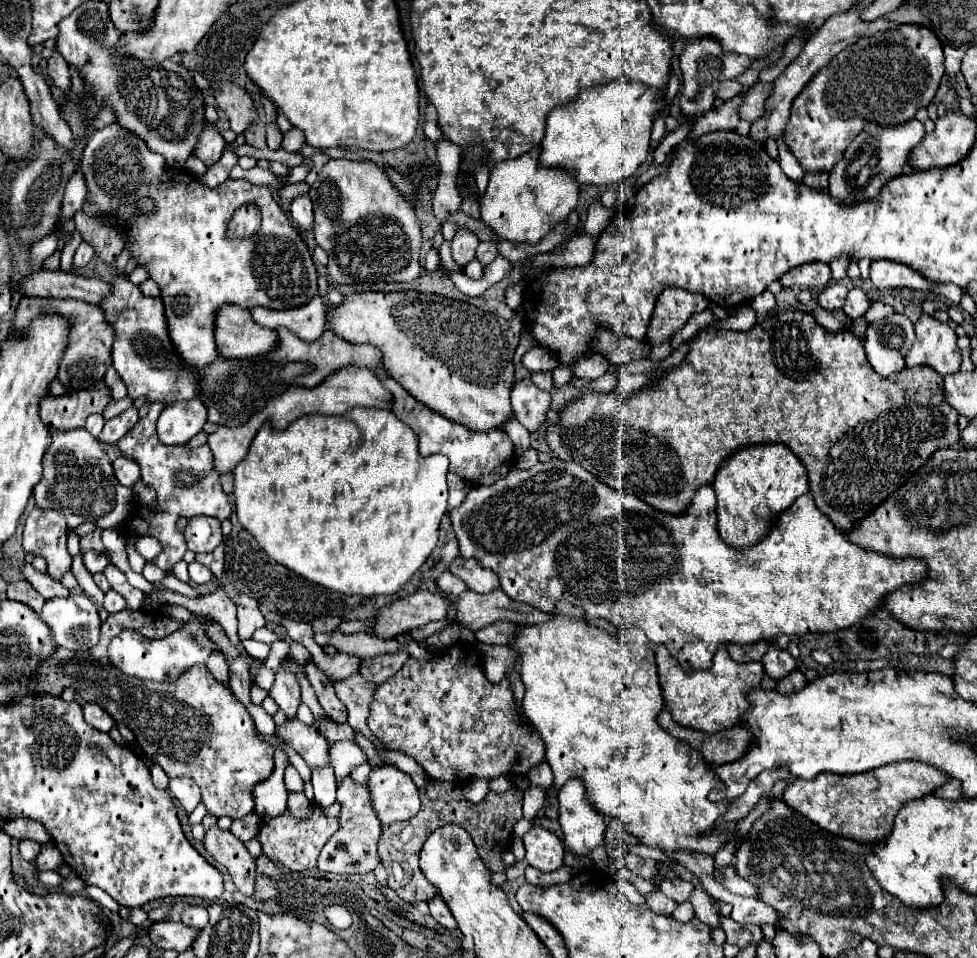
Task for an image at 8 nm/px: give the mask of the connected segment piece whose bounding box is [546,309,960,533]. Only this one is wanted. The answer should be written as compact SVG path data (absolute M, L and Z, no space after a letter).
M788 309L788 311L778 311L768 321L756 323L748 331L726 331L726 329L706 329L700 331L692 343L690 343L690 353L686 355L684 363L671 367L663 377L657 378L648 385L648 389L642 389L634 393L630 399L618 397L614 391L610 393L592 393L588 391L582 399L572 401L562 413L560 413L560 423L548 427L546 441L554 455L564 461L576 461L584 469L588 469L592 475L596 475L602 483L628 491L642 499L644 503L652 505L654 509L660 509L664 513L680 515L684 513L694 497L694 491L700 489L702 485L710 485L722 465L732 453L736 453L742 447L758 445L758 443L784 443L798 459L806 465L808 477L810 477L810 493L814 495L814 501L818 509L844 533L852 531L876 505L884 503L888 495L892 495L900 485L904 485L922 465L932 457L936 449L944 447L960 447L960 431L958 431L958 413L944 401L944 379L930 367L914 367L914 369L902 369L896 375L896 381L892 379L882 379L872 365L868 365L866 353L862 339L854 335L850 329L842 329L836 333L826 331L816 323L816 319L810 313L798 311L798 309Z

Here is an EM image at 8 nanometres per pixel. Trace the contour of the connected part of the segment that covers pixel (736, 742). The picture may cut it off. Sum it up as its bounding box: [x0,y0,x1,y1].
[658,707,752,765]

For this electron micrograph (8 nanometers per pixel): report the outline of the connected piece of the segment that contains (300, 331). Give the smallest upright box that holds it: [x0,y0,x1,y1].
[250,295,324,341]

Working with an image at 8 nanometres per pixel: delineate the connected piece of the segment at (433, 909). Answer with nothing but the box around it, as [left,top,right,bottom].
[428,895,456,929]

